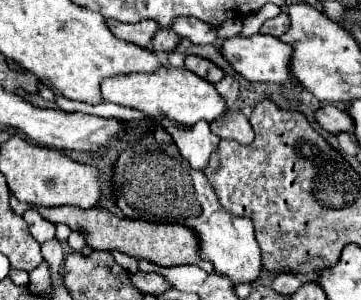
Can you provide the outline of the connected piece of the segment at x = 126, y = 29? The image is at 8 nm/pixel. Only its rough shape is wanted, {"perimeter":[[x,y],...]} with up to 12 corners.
{"perimeter":[[143,20],[107,26],[117,38],[137,46],[149,46],[159,24]]}

